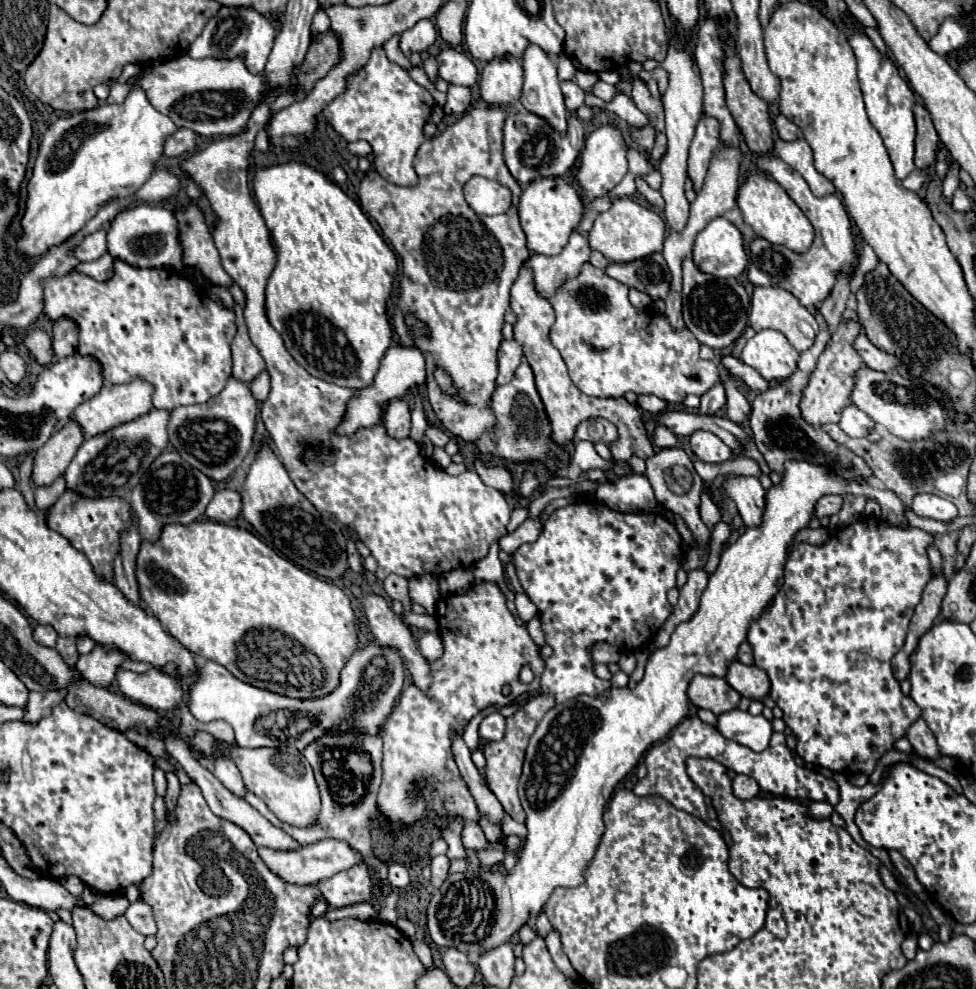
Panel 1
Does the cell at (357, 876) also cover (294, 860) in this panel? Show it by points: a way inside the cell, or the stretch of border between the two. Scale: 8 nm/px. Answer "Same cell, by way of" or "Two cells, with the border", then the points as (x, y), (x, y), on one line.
Two cells, with the border (315, 884), (363, 862)

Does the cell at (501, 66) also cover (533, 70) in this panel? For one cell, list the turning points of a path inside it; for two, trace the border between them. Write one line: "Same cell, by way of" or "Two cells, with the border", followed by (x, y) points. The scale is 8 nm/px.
Two cells, with the border (518, 105), (524, 82), (524, 72), (521, 58)

